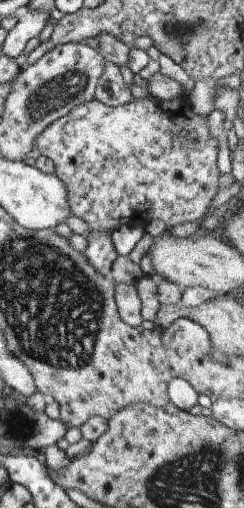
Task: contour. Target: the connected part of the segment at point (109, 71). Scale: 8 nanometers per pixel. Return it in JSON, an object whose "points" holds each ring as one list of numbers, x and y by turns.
{"points":[[106,62,95,89,95,99,110,107,118,107,131,102,129,85,124,82,120,68,112,62]]}

